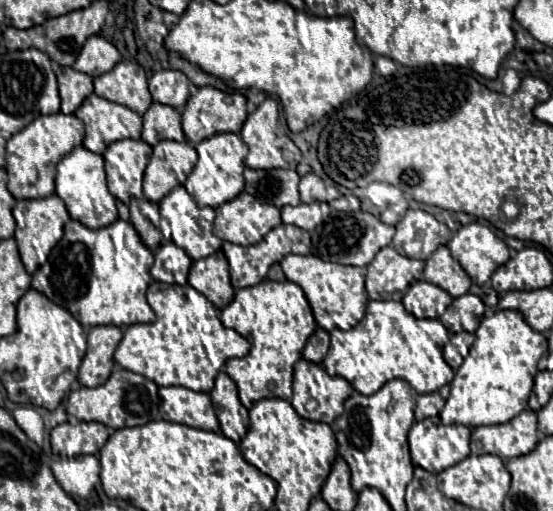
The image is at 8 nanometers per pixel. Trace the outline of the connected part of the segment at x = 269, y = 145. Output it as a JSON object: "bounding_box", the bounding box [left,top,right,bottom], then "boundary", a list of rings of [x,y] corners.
{"bounding_box":[240,98,302,170],"boundary":[[[266,98],[254,114],[248,116],[248,120],[244,122],[244,128],[240,132],[244,144],[248,146],[248,156],[246,156],[246,166],[254,168],[254,170],[272,170],[272,168],[290,168],[294,170],[302,158],[300,150],[296,148],[296,144],[288,138],[288,136],[278,136],[278,104],[272,98]]]}

